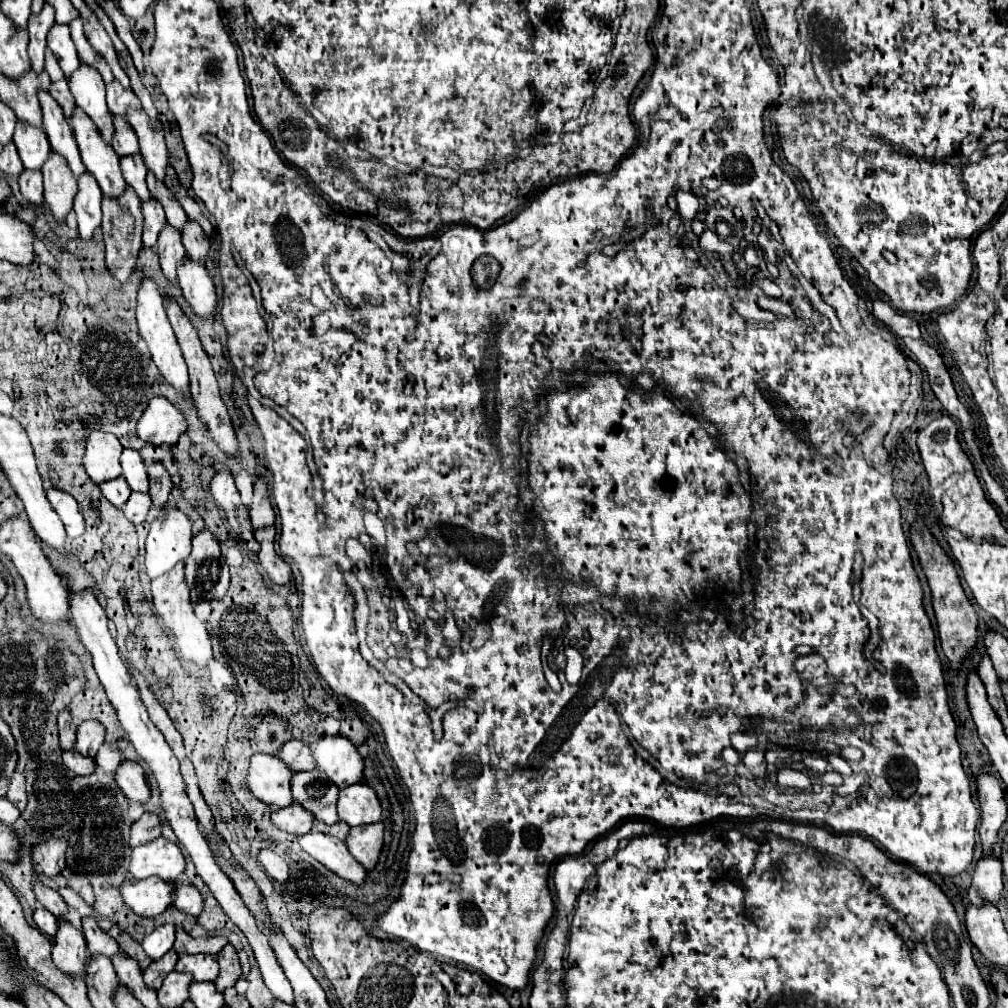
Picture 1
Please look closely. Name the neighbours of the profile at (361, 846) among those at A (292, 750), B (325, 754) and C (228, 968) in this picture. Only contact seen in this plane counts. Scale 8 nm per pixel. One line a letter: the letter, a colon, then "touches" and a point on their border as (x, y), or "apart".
A: apart
B: apart
C: apart

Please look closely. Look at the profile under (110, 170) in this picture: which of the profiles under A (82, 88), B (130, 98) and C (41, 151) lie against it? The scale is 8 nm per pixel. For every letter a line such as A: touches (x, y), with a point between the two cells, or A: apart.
A: touches (95, 125)
B: apart
C: apart

